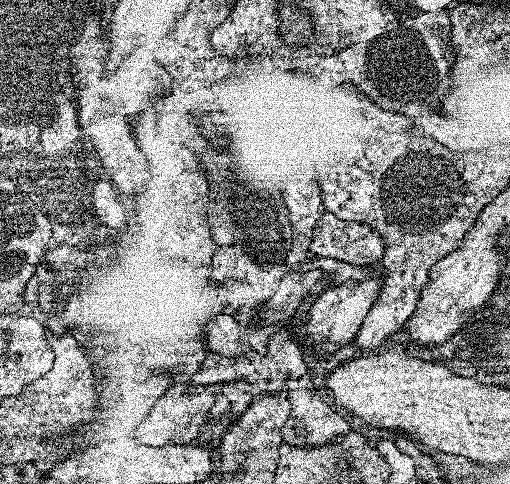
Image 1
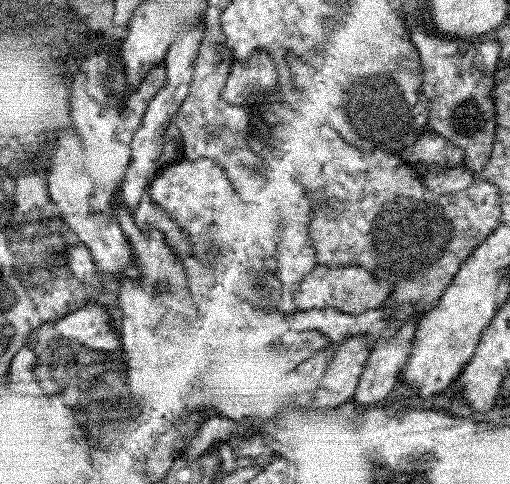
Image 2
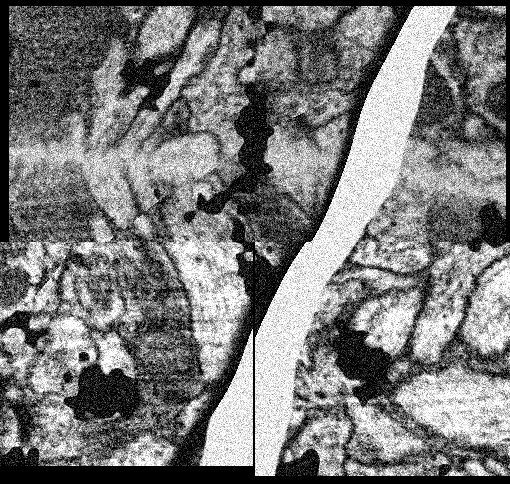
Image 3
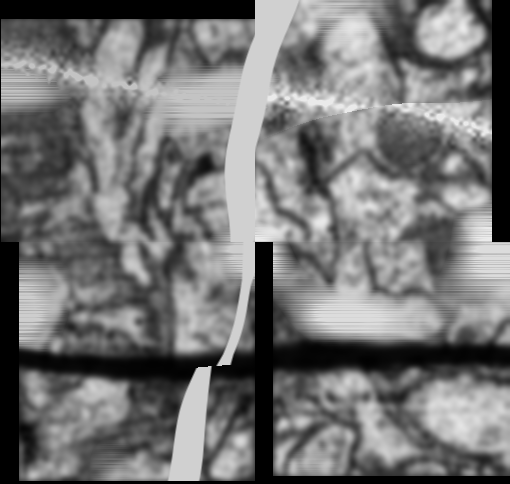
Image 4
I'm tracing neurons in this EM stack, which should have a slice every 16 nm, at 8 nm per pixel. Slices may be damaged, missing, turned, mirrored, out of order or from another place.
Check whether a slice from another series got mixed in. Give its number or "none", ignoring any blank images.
none

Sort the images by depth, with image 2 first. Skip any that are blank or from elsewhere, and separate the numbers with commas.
2, 4, 3, 1

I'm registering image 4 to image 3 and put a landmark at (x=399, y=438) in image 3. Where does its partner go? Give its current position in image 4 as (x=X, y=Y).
(x=401, y=446)

